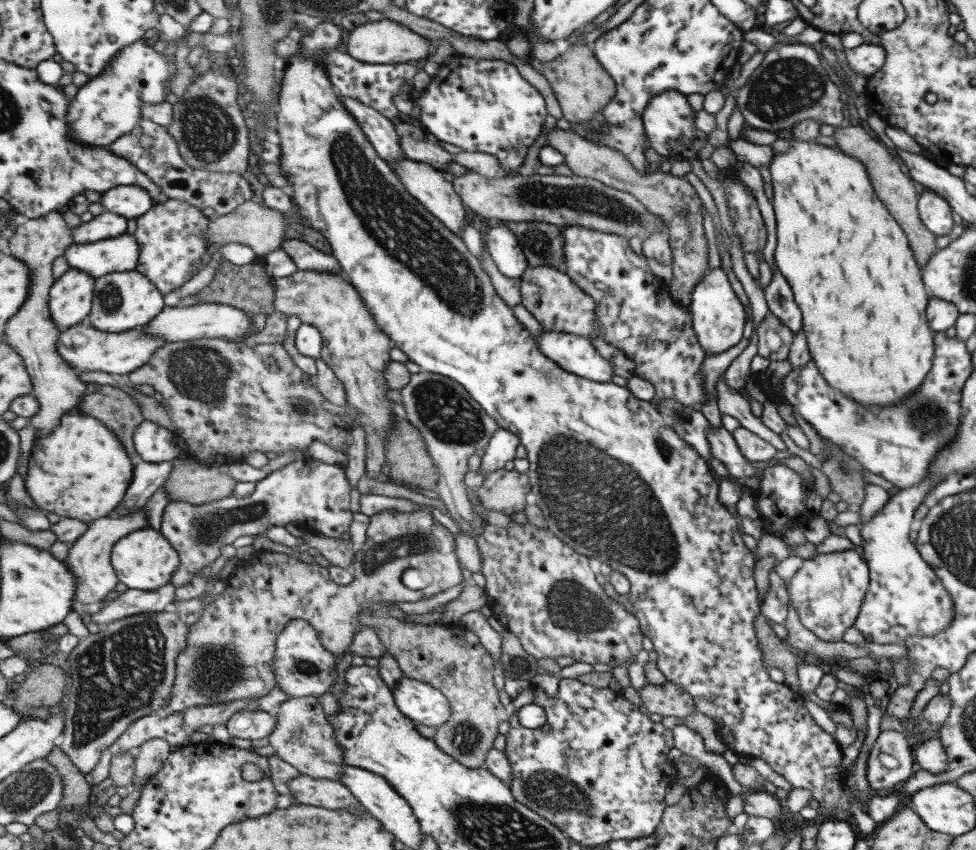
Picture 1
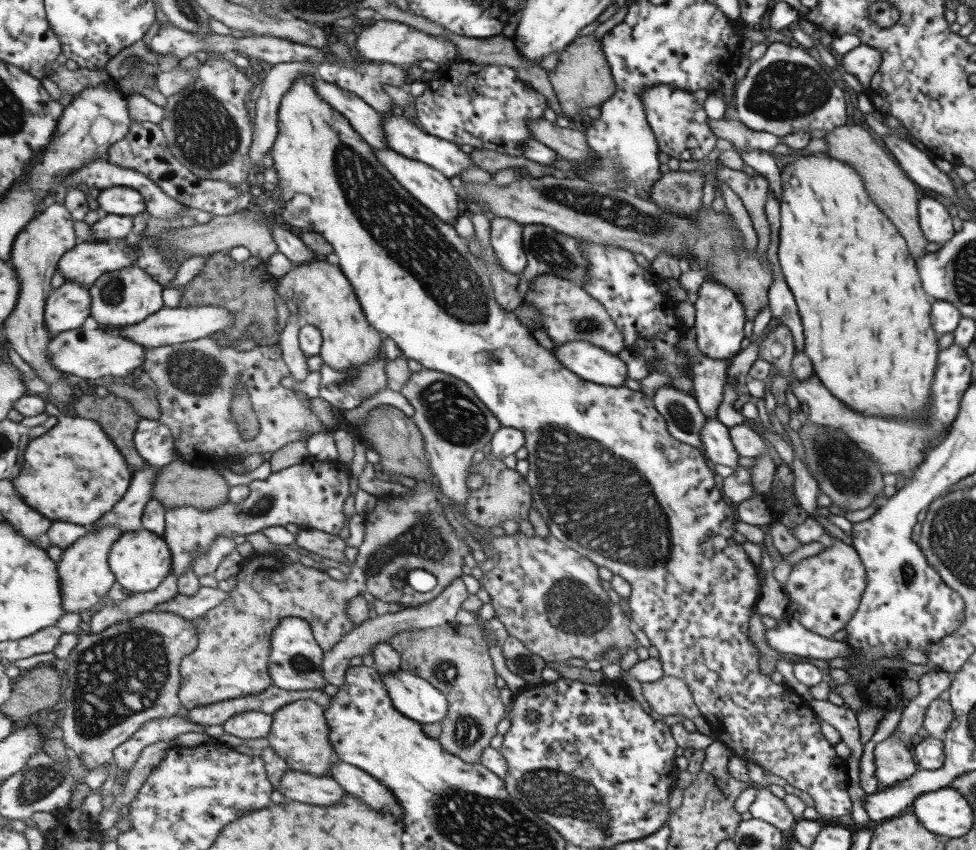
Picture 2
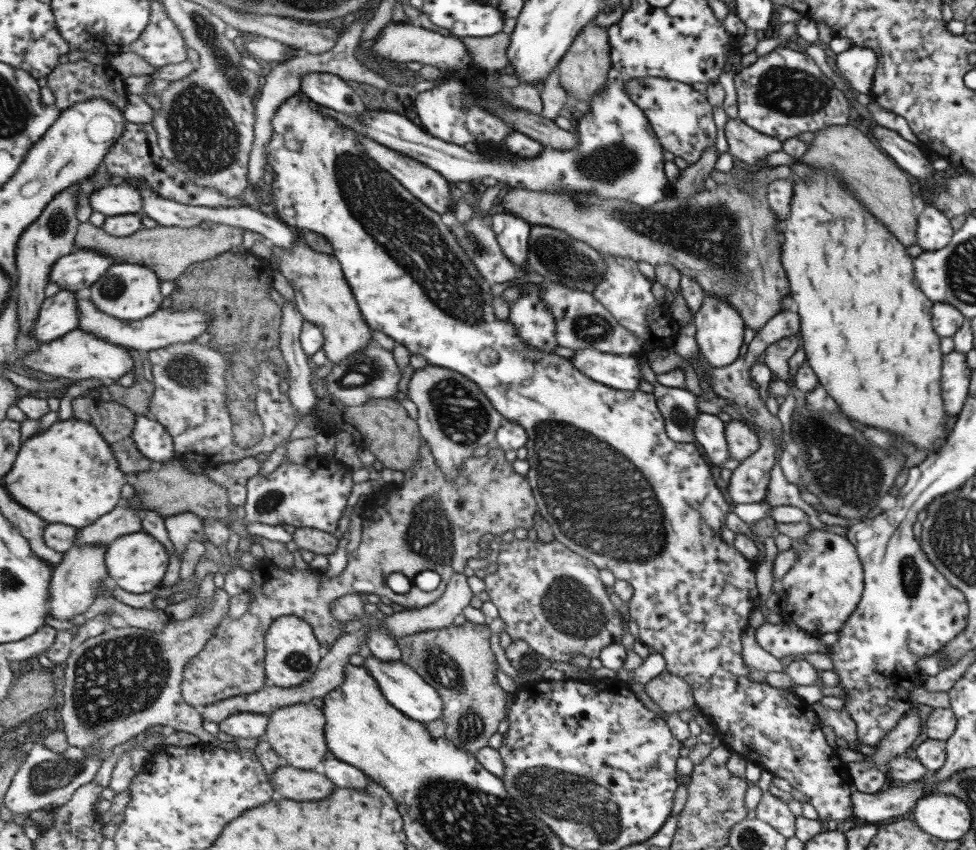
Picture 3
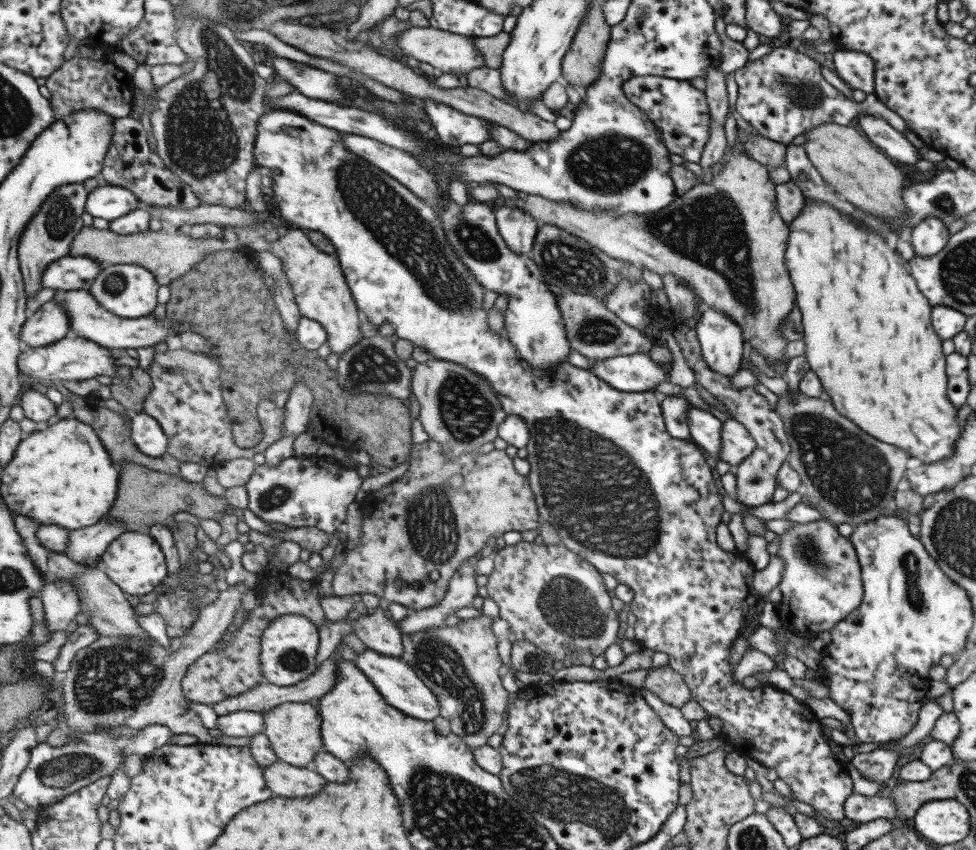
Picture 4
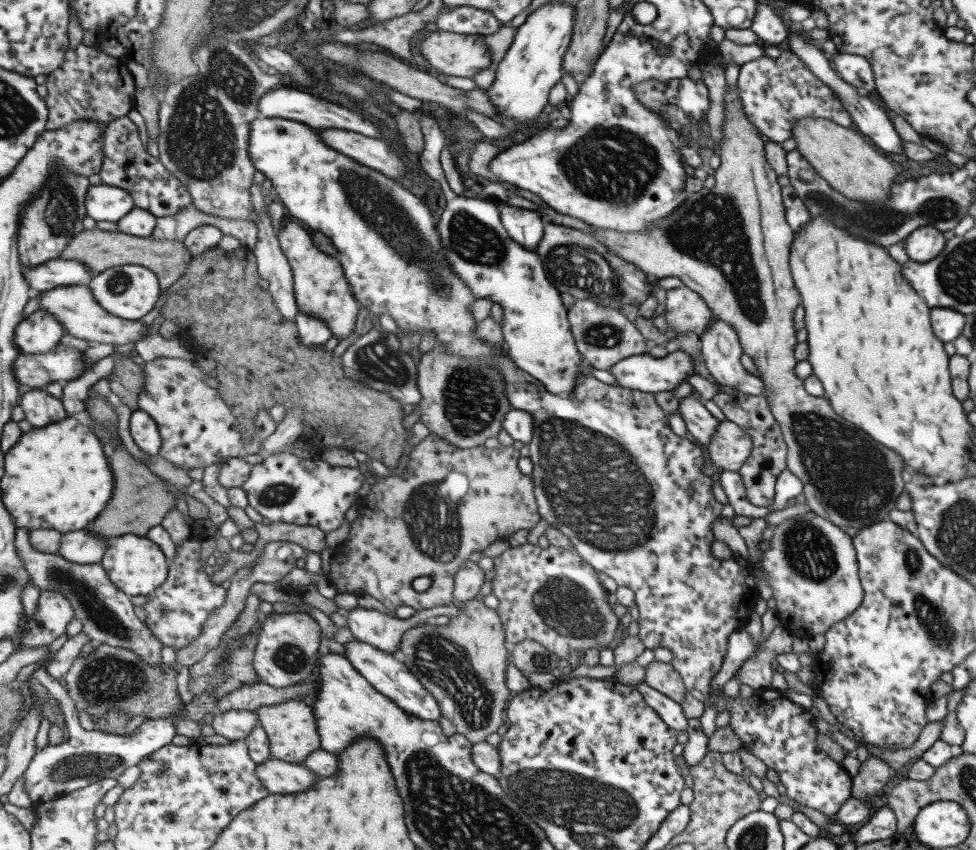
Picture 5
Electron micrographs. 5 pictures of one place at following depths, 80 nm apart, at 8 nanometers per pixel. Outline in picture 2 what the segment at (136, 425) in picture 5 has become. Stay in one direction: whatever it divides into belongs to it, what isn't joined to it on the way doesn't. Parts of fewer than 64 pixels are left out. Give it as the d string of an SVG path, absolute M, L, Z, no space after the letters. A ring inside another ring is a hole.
M142 417L134 437L139 454L151 467L162 468L181 458L172 430L160 420Z

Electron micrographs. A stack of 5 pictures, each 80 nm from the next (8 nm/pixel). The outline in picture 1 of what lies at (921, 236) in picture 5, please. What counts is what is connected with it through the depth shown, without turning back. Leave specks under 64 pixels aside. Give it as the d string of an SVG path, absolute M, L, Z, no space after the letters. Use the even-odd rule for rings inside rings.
M929 189L920 194L916 209L923 226L935 236L950 236L953 218L951 208L943 197Z

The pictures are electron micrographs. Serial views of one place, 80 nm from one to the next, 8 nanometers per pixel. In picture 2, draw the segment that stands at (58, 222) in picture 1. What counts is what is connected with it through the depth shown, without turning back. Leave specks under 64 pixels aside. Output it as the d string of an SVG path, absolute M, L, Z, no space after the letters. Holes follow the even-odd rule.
M64 203L53 204L41 214L37 214L14 240L11 262L19 272L21 291L17 306L7 319L5 327L5 334L12 348L36 371L38 378L50 385L49 390L43 395L48 397L49 393L51 396L51 401L47 402L57 405L60 409L73 404L79 392L77 385L60 381L67 374L55 368L52 365L52 357L47 354L46 348L55 335L46 327L46 304L53 291L52 280L63 256L79 243L74 224L74 216Z

